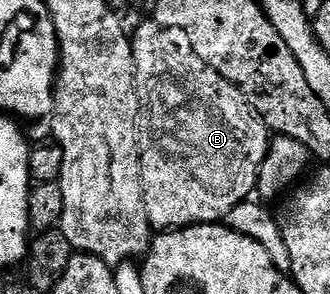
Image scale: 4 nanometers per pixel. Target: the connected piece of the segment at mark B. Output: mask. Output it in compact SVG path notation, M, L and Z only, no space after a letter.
M147 19L147 22L140 27L131 37L131 46L135 56L135 70L137 71L137 83L139 84L139 99L141 102L141 113L145 118L145 137L151 140L151 145L155 149L146 150L143 153L143 194L145 195L145 211L151 224L152 230L170 231L173 229L188 229L190 225L214 225L222 222L237 207L237 203L248 200L256 192L259 184L259 172L261 163L267 154L269 144L269 130L264 121L255 114L251 104L245 99L245 95L229 79L225 79L197 51L193 51L193 43L189 35L180 29L164 29L153 19Z

